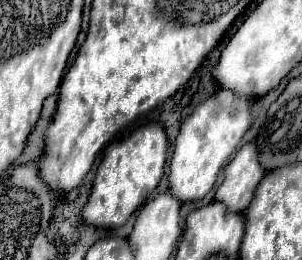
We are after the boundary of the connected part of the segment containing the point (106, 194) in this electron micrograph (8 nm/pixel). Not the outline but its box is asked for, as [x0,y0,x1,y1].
[82,123,166,227]

